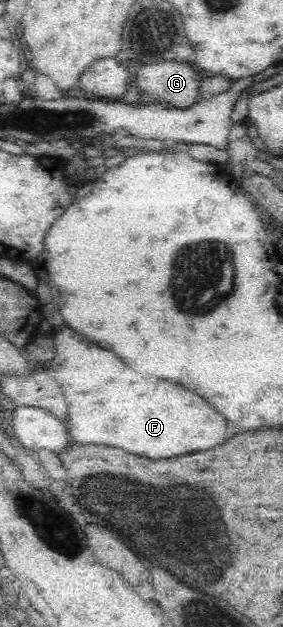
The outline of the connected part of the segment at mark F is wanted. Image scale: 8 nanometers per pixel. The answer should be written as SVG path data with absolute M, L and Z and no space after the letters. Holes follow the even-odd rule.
M62 324L54 338L52 331L49 332L48 340L56 354L49 364L68 402L70 422L66 424L67 429L70 430L70 438L78 444L116 446L132 454L158 460L208 450L224 442L226 418L220 412L214 412L214 408L198 394L192 394L170 380L138 376L130 364L122 364L116 354L98 348L66 324ZM84 354L98 356L94 356L94 360L86 360Z

